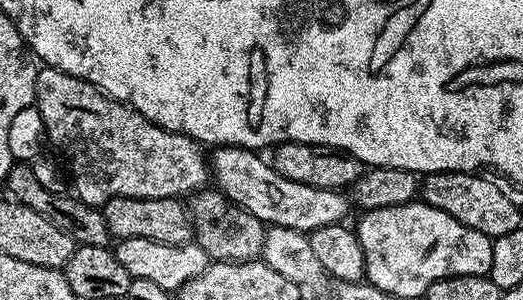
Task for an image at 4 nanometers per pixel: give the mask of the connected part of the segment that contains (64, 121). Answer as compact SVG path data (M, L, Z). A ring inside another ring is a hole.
M41 66L36 72L34 106L38 113L42 113L47 142L51 146L53 143L68 162L68 171L72 174L71 190L75 198L86 205L103 208L105 203L118 198L174 199L188 194L191 196L209 186L210 159L201 144L189 135L179 135L177 131L163 131L159 125L139 115L133 107L108 98L104 92L84 79L56 67Z

